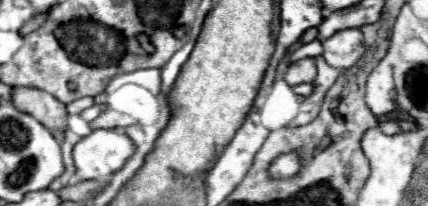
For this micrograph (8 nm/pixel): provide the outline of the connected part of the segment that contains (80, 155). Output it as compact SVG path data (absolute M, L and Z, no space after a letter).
M96 129L76 143L74 163L80 179L104 181L134 155L134 141L118 129Z

